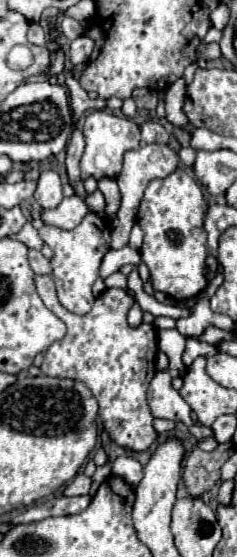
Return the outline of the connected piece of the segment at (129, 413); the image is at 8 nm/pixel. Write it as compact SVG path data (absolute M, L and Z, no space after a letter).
M38 275L36 289L44 305L68 327L64 339L50 345L50 349L44 353L44 363L40 367L42 373L48 377L82 381L100 405L102 425L110 439L128 451L146 451L158 439L158 433L152 427L154 419L146 403L148 385L158 371L156 327L148 323L142 323L138 327L128 325L126 317L134 299L122 289L106 289L96 299L92 311L86 315L70 313L58 303L54 281L50 275Z

